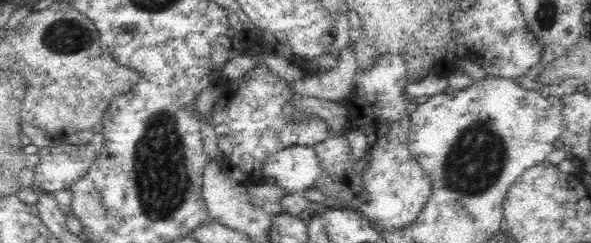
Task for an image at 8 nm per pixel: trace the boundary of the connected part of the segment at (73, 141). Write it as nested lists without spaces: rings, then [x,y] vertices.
[[[90,130],[60,137],[56,146],[51,148],[50,154],[41,156],[40,161],[33,170],[35,177],[30,186],[39,192],[45,193],[70,188],[70,185],[74,184],[76,180],[80,180],[82,174],[86,173],[86,170],[90,168],[99,152],[103,150],[104,142],[104,136],[101,132],[94,133]]]

